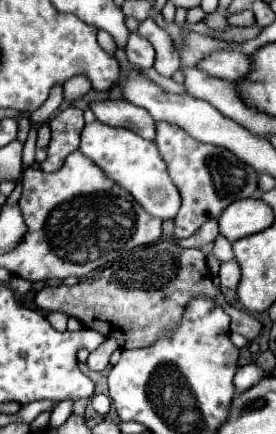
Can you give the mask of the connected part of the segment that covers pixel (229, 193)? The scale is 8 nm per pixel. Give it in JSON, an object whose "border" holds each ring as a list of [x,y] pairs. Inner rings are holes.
{"border":[[[156,122],[155,144],[169,166],[171,180],[181,192],[183,204],[175,218],[175,236],[187,238],[197,232],[197,228],[209,220],[217,218],[231,202],[249,198],[257,190],[257,172],[241,162],[235,154],[219,146],[207,146],[193,140],[181,128],[167,122]]]}

